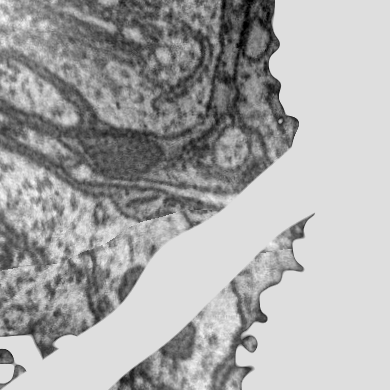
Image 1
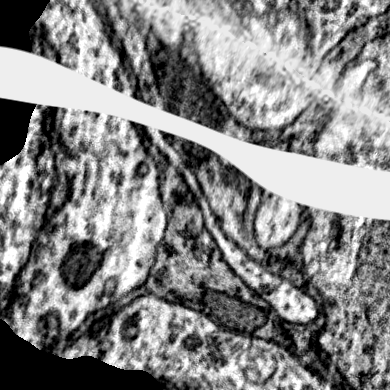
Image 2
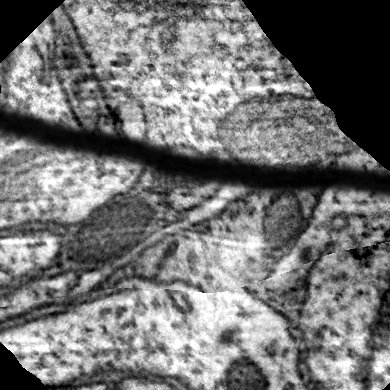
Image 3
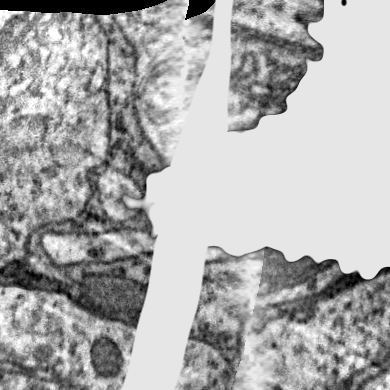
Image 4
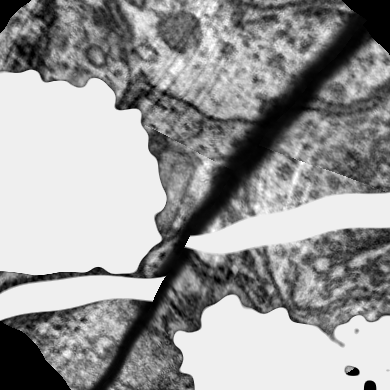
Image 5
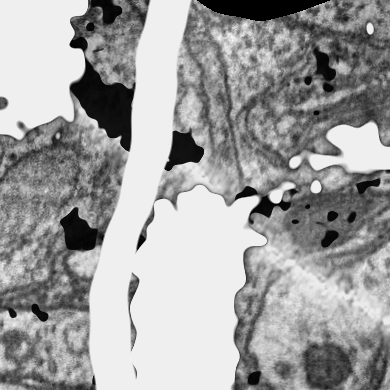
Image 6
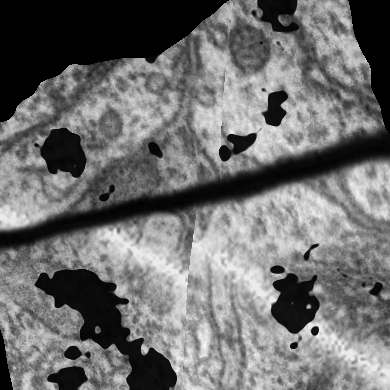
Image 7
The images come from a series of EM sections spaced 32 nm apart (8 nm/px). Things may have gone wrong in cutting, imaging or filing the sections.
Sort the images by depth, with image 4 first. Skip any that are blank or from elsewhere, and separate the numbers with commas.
4, 5, 7, 2, 6, 1, 3

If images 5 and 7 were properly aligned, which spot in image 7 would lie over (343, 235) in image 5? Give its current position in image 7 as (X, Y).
(290, 252)

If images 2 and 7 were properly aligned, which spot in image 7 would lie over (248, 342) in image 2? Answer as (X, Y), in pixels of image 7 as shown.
(82, 183)

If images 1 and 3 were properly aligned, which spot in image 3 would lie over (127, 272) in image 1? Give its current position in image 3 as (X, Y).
(224, 372)

